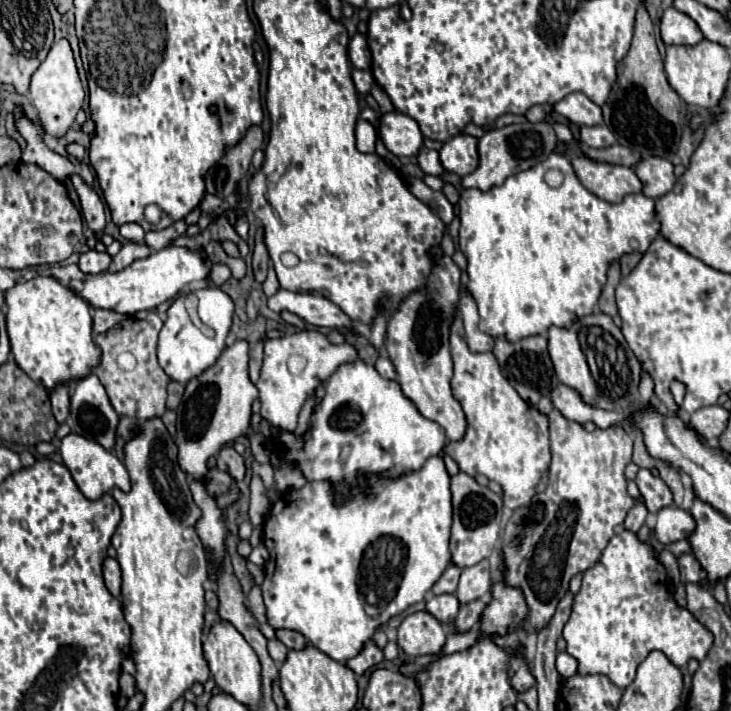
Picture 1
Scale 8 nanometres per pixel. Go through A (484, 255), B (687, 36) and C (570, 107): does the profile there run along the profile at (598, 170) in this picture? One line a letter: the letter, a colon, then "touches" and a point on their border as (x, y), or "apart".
A: touches (594, 193)
B: apart
C: apart

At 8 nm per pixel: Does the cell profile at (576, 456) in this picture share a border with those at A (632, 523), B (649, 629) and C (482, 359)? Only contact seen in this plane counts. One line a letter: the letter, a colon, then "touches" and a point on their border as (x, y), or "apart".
A: touches (626, 513)
B: touches (602, 551)
C: touches (549, 444)

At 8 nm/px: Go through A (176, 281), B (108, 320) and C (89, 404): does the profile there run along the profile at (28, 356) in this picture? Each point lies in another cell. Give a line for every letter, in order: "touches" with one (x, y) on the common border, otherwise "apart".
A: touches (82, 298)
B: touches (92, 325)
C: touches (84, 376)

